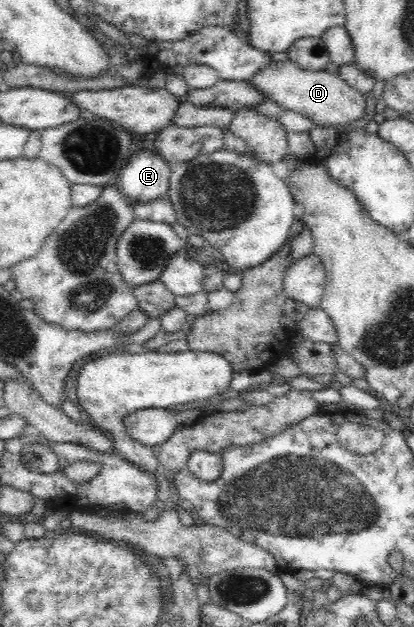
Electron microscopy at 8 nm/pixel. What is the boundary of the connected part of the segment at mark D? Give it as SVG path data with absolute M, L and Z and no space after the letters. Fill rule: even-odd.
M289 60L271 62L271 65L261 69L247 82L259 90L260 94L264 94L268 101L278 103L285 110L299 112L317 125L342 128L367 117L363 94L326 70L301 69Z

